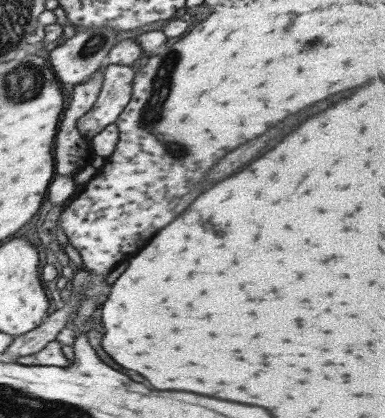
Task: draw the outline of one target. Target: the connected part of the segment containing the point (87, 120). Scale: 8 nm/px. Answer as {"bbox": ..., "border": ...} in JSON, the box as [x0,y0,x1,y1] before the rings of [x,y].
{"bbox":[77,64,138,137],"border":[[[107,64],[102,88],[93,107],[77,120],[77,129],[83,137],[93,137],[106,132],[108,125],[116,123],[132,96],[133,78],[138,67],[134,65]]]}

